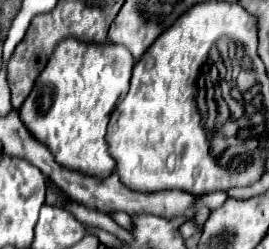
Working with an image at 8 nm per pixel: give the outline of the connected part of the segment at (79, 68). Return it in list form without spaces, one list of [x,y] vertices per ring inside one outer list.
[[[72,37],[62,39],[56,45],[54,53],[50,55],[50,61],[46,63],[44,71],[38,75],[34,89],[30,91],[30,95],[20,107],[22,123],[26,125],[26,129],[30,129],[30,133],[38,141],[42,141],[54,153],[58,163],[66,165],[68,169],[80,171],[80,173],[90,173],[92,177],[108,177],[114,171],[116,161],[108,153],[104,135],[106,135],[106,127],[110,121],[110,113],[114,111],[118,99],[124,99],[124,95],[128,93],[132,67],[134,67],[134,57],[124,45],[114,45],[110,41],[100,43],[100,45],[84,43]]]

